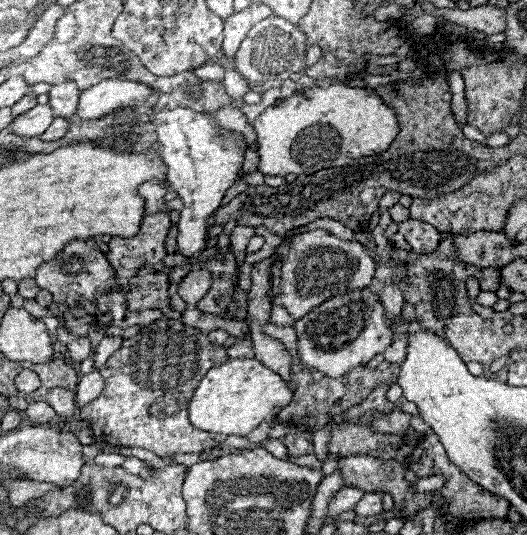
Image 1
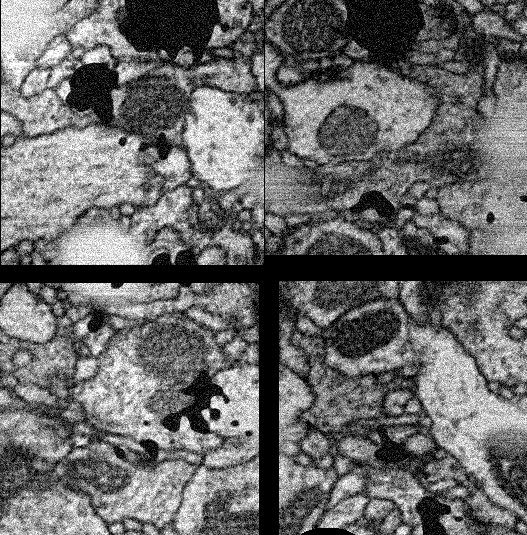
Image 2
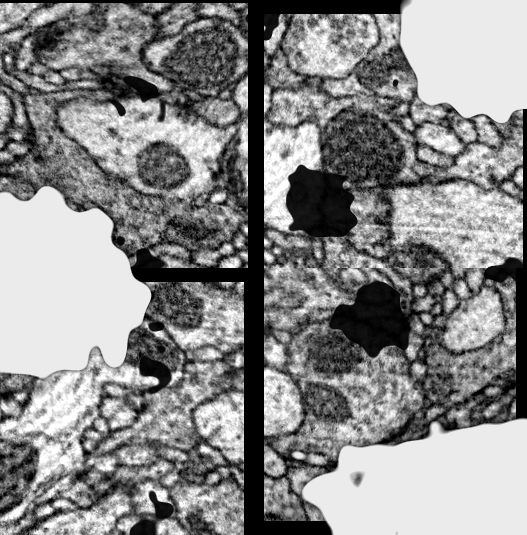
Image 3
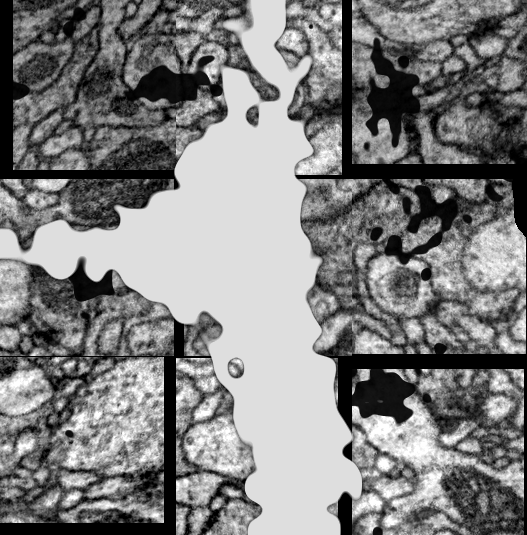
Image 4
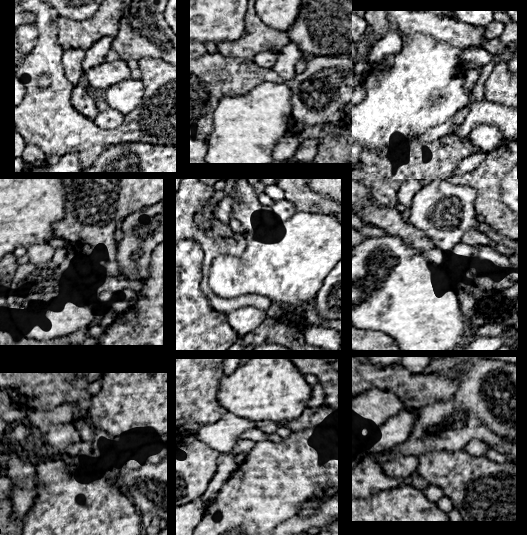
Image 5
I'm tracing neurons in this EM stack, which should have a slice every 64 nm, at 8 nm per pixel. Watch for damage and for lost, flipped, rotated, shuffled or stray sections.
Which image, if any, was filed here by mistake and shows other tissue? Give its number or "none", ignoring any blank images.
none

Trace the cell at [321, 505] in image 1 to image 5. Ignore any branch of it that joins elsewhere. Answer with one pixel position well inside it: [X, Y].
[368, 412]

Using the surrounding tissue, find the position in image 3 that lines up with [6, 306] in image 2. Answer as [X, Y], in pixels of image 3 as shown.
[498, 312]

